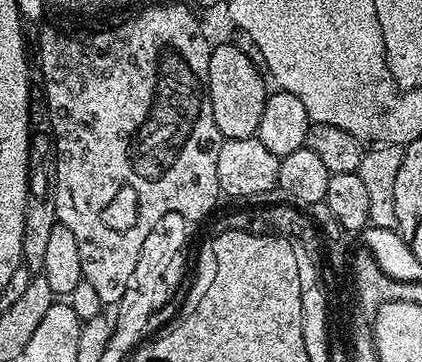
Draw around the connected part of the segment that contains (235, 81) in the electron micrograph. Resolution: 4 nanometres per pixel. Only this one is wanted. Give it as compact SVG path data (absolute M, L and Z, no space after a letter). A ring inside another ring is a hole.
M232 43L215 44L210 53L208 96L214 109L214 125L218 125L224 139L250 139L262 121L262 109L270 94L269 84L257 60ZM256 63L257 67L256 68ZM260 71L261 75L260 76ZM264 79L265 83L264 84Z

